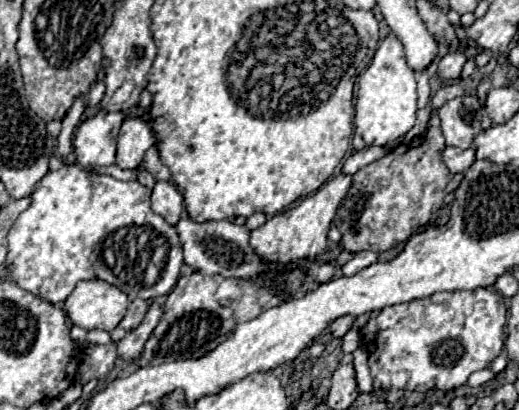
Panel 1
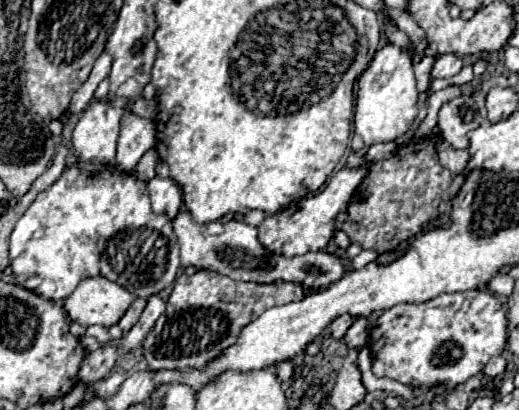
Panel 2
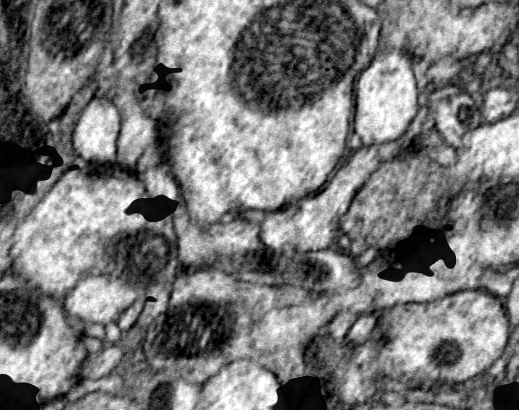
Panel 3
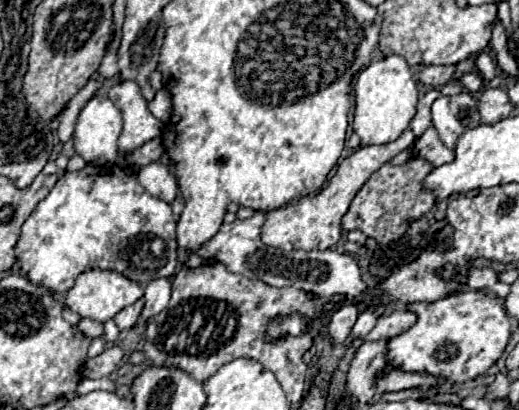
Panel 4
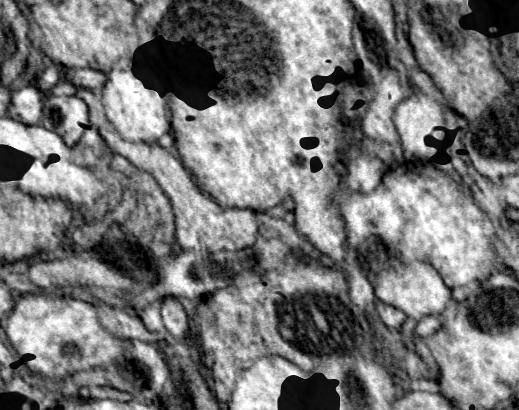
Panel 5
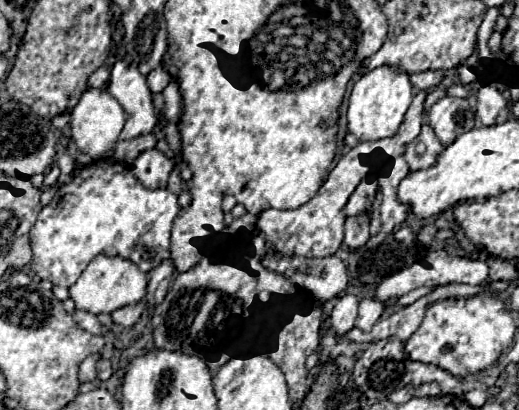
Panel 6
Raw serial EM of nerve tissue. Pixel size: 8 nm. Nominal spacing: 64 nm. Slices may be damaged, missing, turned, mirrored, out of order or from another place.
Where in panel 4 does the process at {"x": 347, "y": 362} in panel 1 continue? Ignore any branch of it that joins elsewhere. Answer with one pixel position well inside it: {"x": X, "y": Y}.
{"x": 368, "y": 376}

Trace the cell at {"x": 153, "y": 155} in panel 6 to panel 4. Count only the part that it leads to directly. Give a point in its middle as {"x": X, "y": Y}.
{"x": 157, "y": 182}

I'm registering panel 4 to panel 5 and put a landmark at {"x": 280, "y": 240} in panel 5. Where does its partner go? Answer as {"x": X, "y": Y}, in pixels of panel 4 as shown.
{"x": 238, "y": 240}

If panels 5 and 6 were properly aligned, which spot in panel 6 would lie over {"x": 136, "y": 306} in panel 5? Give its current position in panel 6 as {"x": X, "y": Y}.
{"x": 382, "y": 306}

